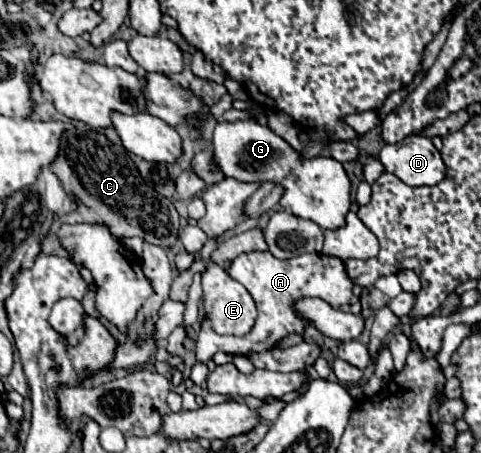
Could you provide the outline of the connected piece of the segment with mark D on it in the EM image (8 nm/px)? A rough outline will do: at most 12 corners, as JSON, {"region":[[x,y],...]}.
{"region":[[428,137],[384,145],[384,169],[406,185],[438,185],[446,165]]}

